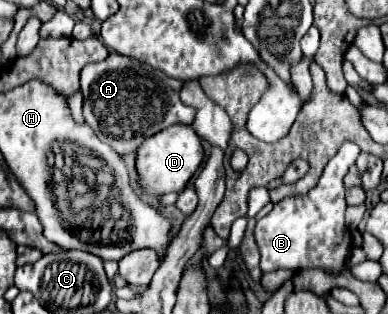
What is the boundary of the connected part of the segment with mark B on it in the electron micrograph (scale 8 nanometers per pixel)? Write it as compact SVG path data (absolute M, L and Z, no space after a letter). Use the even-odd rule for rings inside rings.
M345 142L339 148L339 152L327 162L319 184L309 194L295 196L295 198L285 198L281 202L277 202L265 218L257 220L253 236L255 236L255 242L257 242L259 252L261 252L261 270L263 272L271 272L271 270L277 270L277 268L291 268L291 270L299 272L299 270L305 270L305 268L319 268L319 266L323 266L325 270L339 270L339 266L345 266L345 260L351 252L353 242L351 242L351 234L345 226L345 208L347 208L347 204L345 204L343 178L349 172L349 168L355 164L359 152L361 152L359 146L355 146L353 142Z

